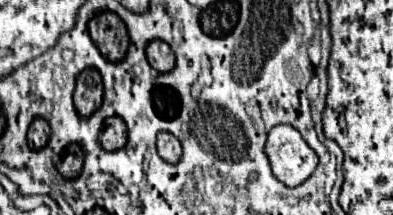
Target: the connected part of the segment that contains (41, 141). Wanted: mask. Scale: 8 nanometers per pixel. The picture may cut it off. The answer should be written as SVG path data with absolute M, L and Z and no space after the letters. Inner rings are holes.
M34 120L28 130L28 143L34 150L38 150L44 147L48 142L50 136L50 128L48 128L47 133L44 128L44 123L47 123L46 120Z

